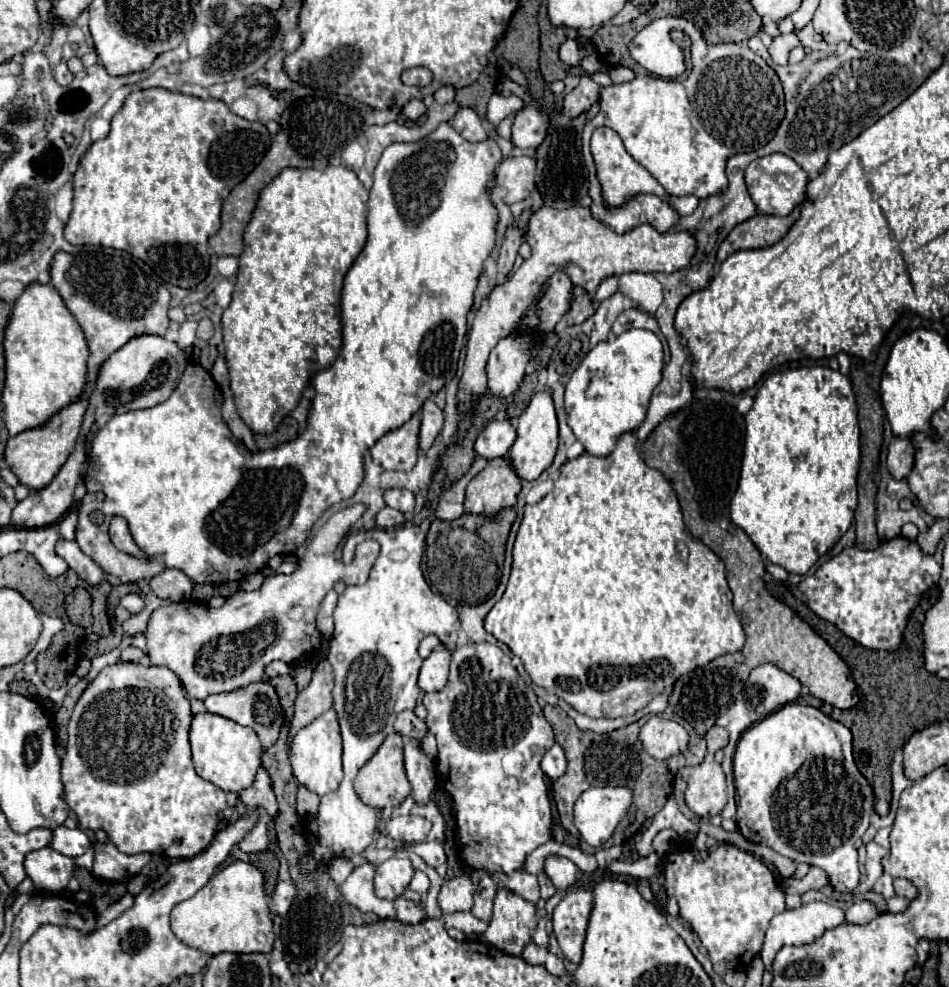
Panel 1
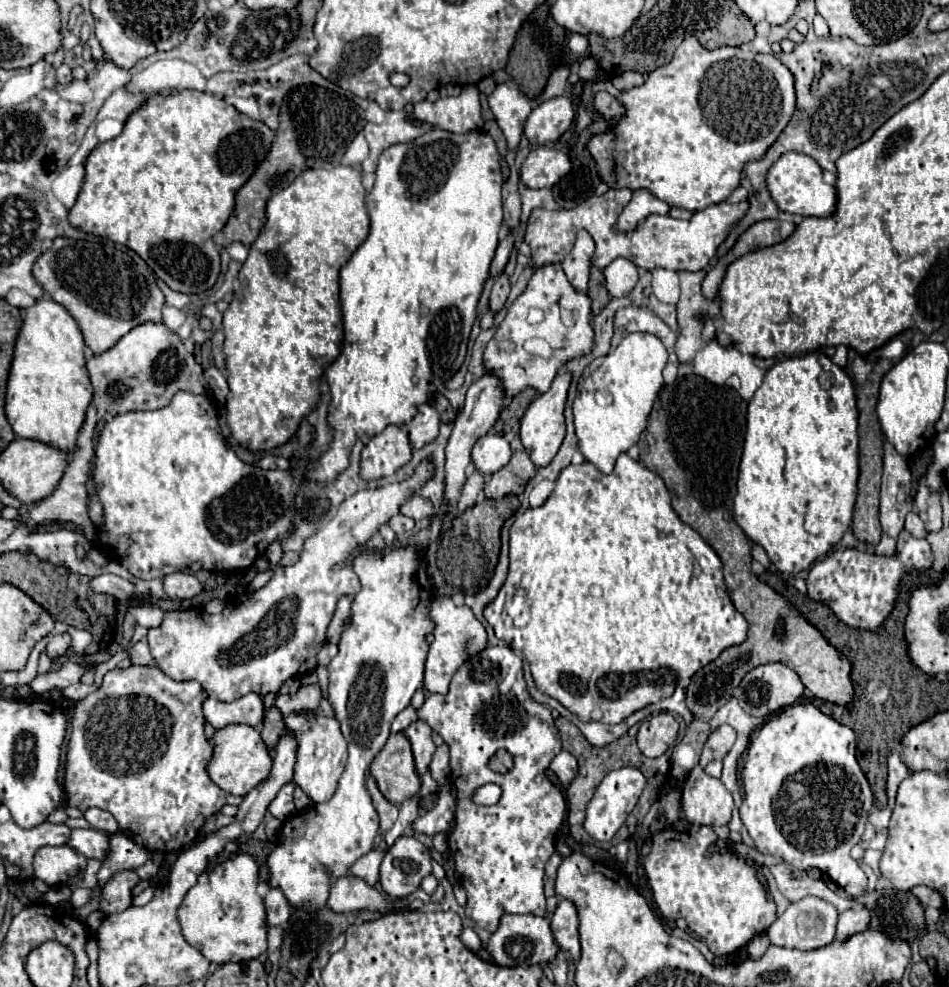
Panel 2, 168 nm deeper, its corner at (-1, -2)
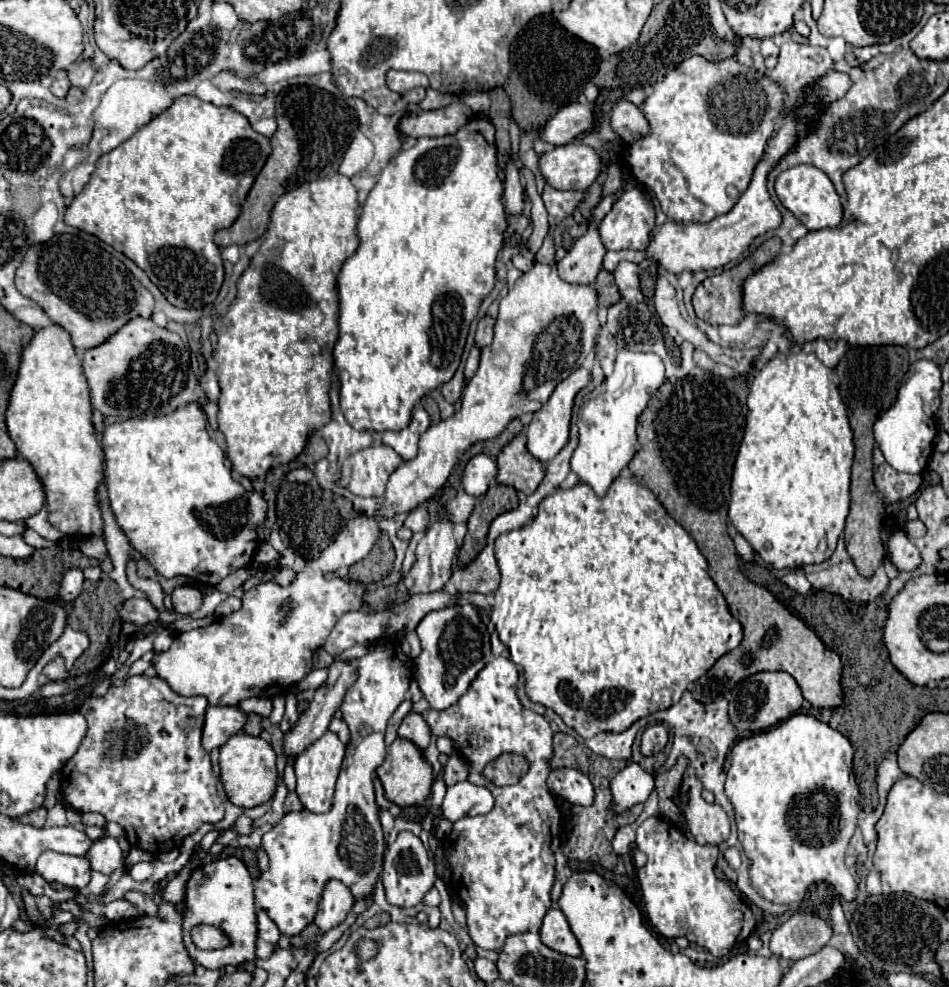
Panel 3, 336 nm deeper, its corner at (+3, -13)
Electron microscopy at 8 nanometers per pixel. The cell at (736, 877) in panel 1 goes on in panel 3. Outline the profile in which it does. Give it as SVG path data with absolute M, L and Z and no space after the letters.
M650 816L638 828L636 846L648 856L646 866L638 870L638 880L648 918L660 934L668 938L686 936L690 944L702 946L718 958L752 934L756 926L752 910L728 882L714 874L716 864L704 860L704 848L688 840L672 822Z

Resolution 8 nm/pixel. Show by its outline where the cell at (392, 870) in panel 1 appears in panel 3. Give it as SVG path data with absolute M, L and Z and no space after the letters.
M400 832L396 842L388 846L386 858L384 858L384 872L382 882L386 888L386 898L390 904L404 908L404 906L416 906L422 902L426 892L434 886L436 874L434 874L434 862L428 858L428 852L418 836L412 832Z

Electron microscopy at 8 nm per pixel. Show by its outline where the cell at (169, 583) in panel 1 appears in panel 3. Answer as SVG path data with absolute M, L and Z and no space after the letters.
M178 586L172 592L172 604L174 612L178 614L192 614L202 606L202 592L194 586Z

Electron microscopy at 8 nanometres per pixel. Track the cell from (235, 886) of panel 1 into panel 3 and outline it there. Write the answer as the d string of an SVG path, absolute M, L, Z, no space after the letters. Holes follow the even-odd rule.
M230 856L222 860L212 860L208 864L196 866L190 874L190 880L186 884L186 914L184 914L184 944L188 948L188 954L194 962L202 964L204 968L216 970L224 966L240 966L242 962L254 960L254 948L256 948L256 906L254 906L254 886L252 876L248 874L246 866ZM198 924L212 924L222 928L232 946L222 950L200 950L190 940L190 930Z

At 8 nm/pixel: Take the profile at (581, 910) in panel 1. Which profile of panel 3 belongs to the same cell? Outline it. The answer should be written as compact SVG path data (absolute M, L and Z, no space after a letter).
M552 908L546 912L542 928L540 928L540 938L548 948L552 948L556 952L562 952L568 956L580 956L582 954L580 944L566 922L566 916L558 908Z

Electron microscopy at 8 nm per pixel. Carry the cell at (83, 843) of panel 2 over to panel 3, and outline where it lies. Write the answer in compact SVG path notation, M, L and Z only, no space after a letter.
M106 836L98 842L94 842L94 846L88 852L88 860L90 860L92 870L98 870L102 874L112 874L114 870L122 868L124 852L122 852L120 844L116 842L116 838Z

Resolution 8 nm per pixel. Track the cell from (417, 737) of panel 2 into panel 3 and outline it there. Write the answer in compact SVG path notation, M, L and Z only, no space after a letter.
M408 712L398 728L398 736L400 738L408 738L412 740L418 748L426 750L428 742L430 742L430 726L426 724L426 720L422 718L422 714L418 712Z

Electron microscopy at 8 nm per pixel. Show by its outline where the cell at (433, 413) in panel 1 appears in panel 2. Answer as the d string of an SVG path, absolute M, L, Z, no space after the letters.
M424 403L418 407L416 417L410 421L410 443L414 449L422 449L424 445L432 443L438 437L438 427L440 427L440 415L438 411Z

